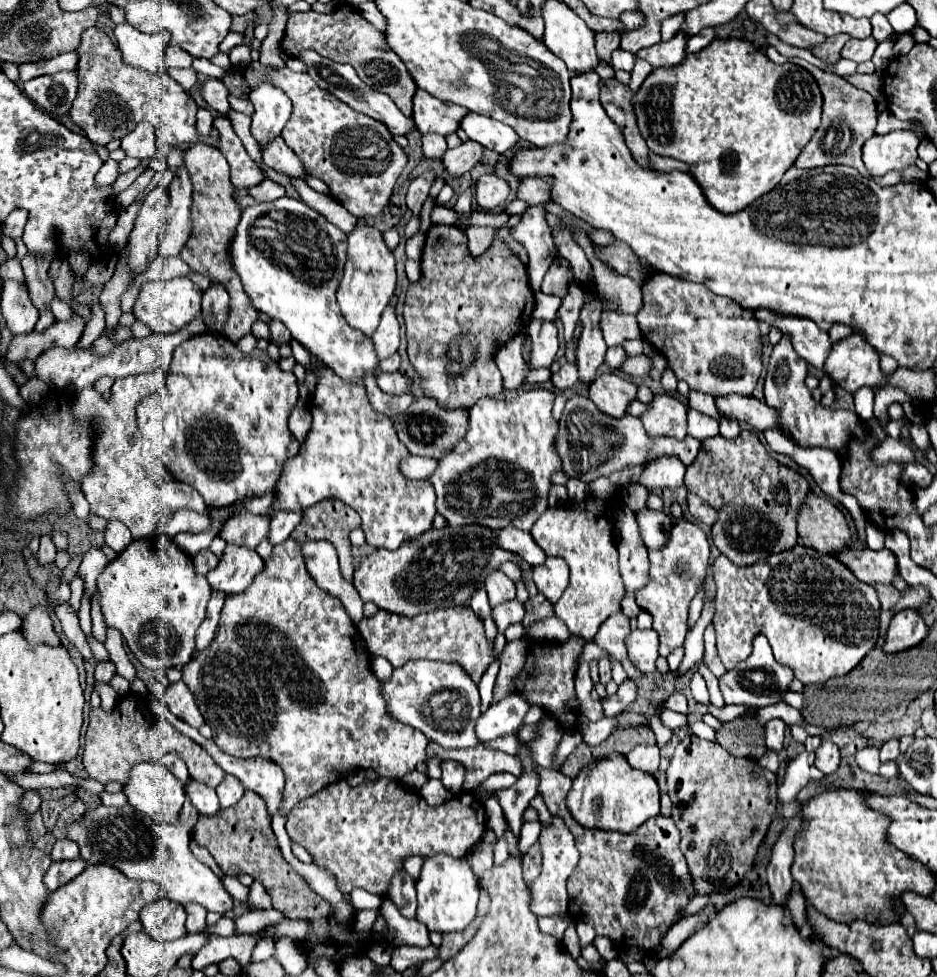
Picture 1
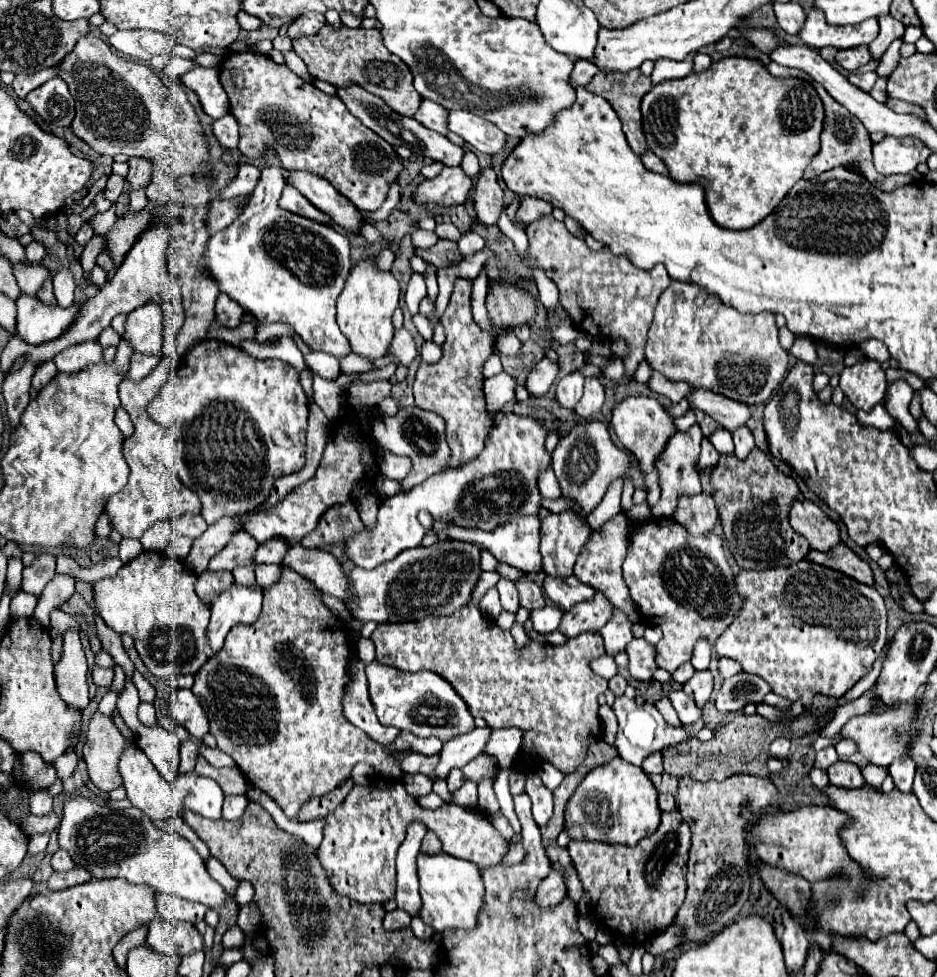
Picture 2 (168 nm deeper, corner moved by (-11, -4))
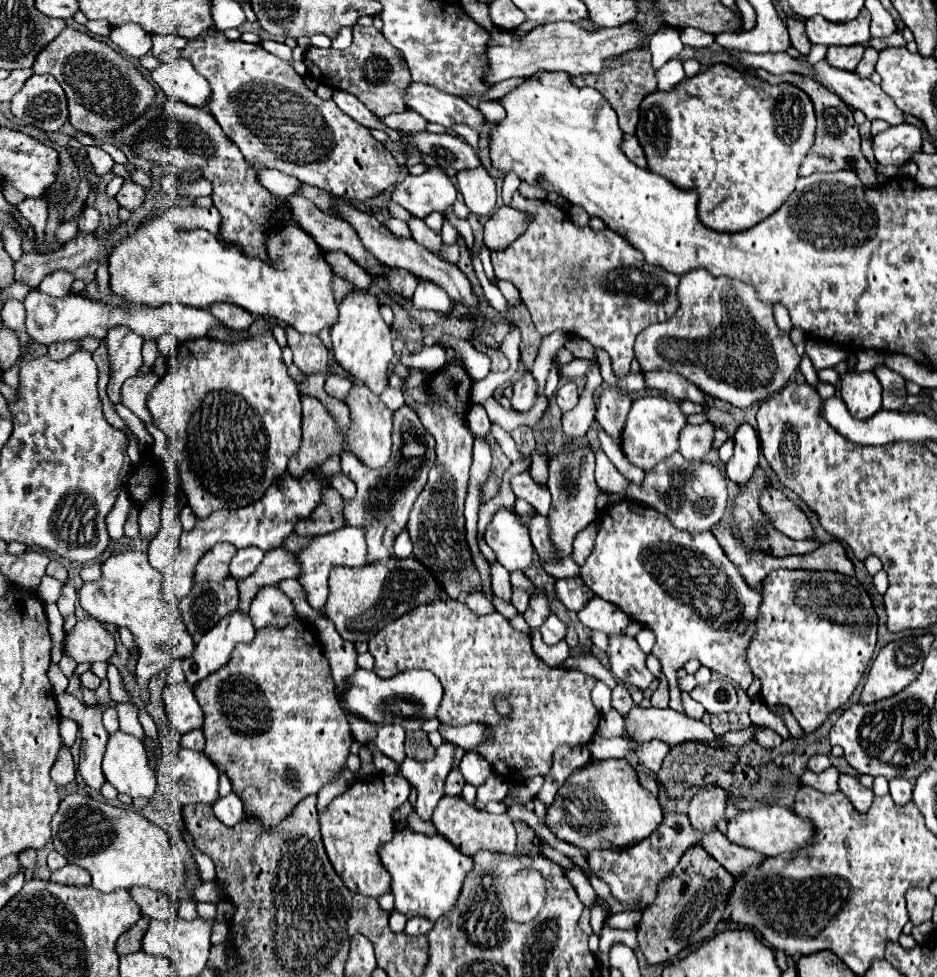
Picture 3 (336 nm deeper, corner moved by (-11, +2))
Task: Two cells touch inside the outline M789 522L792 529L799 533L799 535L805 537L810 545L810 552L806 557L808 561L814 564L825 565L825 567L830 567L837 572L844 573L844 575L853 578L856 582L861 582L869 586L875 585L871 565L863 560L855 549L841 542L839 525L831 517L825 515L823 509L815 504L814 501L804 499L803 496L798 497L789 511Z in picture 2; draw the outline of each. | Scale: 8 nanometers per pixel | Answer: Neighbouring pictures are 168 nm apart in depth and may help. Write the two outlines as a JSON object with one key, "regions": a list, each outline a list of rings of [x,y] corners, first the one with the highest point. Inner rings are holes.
{"regions":[[[[798,497],[789,511],[792,529],[805,537],[810,550],[829,551],[842,543],[839,525],[814,501]]],[[[839,543],[839,545],[826,552],[810,550],[806,559],[814,564],[825,565],[825,567],[844,573],[856,582],[869,586],[875,585],[871,565],[863,560],[855,549],[844,543]]]]}

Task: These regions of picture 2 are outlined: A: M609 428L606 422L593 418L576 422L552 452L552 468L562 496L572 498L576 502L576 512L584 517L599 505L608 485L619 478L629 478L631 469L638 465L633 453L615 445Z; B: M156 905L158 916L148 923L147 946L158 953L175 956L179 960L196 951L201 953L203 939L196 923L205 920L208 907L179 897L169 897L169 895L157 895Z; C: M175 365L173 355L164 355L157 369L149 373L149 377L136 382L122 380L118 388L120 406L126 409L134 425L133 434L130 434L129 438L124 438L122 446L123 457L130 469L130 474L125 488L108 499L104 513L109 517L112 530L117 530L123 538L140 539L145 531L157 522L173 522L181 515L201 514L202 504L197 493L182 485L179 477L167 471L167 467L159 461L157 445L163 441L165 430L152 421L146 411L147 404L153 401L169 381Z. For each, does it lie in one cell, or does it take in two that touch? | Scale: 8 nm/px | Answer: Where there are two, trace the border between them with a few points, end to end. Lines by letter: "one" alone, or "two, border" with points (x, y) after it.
A: one
B: two, border (158, 916), (170, 921), (183, 920), (195, 924)
C: one

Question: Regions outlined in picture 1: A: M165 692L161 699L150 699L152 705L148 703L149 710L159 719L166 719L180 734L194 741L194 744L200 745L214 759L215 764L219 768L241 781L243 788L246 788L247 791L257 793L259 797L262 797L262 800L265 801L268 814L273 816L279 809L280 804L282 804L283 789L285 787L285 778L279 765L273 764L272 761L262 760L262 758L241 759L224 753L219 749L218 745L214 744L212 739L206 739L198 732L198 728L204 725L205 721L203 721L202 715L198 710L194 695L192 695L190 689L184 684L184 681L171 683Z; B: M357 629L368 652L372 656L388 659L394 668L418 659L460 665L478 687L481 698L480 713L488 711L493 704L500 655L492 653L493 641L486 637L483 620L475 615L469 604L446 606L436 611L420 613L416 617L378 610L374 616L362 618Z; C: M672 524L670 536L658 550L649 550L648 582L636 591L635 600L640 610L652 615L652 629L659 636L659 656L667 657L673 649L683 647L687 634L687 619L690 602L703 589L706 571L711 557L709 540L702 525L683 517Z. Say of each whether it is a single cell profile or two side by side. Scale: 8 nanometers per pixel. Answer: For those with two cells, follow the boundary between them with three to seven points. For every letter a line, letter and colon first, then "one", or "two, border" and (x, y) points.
A: two, border (161, 699), (179, 718), (197, 728)
B: two, border (496, 656), (479, 678), (477, 685)
C: one

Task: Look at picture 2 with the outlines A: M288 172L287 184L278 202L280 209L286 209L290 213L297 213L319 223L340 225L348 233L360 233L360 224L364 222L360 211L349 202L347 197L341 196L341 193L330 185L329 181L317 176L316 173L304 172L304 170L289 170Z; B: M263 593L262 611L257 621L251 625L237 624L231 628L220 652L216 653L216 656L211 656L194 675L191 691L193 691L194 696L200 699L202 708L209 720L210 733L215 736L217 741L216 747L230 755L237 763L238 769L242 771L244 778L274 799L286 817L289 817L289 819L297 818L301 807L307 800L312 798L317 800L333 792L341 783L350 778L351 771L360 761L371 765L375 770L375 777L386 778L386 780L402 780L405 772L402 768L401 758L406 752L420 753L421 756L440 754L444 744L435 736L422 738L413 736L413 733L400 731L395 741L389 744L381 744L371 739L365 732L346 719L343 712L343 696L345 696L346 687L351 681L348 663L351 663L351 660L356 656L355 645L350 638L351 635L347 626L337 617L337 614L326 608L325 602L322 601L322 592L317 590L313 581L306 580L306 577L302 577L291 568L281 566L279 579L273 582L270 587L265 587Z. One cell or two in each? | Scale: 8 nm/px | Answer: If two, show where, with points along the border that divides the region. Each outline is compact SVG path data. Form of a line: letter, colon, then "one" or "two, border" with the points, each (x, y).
A: two, border (287, 184), (294, 186), (312, 204), (324, 212), (333, 223)
B: one

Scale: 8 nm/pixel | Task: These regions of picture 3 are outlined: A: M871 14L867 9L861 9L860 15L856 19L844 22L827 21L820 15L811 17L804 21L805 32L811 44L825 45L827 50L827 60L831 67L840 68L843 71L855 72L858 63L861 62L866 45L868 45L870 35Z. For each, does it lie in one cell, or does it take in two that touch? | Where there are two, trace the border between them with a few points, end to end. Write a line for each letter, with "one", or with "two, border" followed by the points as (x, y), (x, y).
A: two, border (865, 45), (832, 45), (828, 47)

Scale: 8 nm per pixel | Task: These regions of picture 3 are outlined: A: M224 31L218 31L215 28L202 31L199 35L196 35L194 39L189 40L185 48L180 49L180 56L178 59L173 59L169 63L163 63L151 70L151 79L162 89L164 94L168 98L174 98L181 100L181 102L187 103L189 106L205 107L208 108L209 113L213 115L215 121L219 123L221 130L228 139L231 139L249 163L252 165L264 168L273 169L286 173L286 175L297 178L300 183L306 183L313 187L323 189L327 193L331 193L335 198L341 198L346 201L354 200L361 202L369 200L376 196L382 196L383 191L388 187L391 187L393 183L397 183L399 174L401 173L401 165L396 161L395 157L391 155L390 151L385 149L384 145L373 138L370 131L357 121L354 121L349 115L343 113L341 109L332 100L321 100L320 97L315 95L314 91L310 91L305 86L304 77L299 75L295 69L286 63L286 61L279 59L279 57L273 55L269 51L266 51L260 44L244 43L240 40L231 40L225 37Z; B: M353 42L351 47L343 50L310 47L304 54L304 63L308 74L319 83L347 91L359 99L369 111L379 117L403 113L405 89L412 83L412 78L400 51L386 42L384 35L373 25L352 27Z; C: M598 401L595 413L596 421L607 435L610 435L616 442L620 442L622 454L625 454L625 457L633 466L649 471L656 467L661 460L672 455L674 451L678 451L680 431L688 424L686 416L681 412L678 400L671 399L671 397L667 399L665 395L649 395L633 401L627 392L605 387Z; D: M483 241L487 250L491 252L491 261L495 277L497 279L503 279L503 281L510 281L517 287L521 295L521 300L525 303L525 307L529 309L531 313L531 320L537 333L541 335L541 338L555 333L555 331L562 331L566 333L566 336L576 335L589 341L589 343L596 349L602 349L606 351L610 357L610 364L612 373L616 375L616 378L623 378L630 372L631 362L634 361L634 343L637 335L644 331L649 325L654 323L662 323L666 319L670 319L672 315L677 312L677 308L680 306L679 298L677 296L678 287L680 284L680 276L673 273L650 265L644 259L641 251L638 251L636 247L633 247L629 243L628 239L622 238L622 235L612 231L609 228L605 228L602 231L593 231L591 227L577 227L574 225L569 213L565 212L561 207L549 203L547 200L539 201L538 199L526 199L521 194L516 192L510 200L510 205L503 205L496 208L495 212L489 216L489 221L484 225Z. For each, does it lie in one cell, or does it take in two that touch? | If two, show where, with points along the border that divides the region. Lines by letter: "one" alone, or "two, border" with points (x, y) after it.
A: two, border (179, 57), (186, 58), (208, 83), (211, 92), (207, 102), (208, 107)
B: one
C: two, border (632, 400), (620, 434), (620, 441)
D: two, border (509, 205), (514, 209), (526, 212), (531, 217), (525, 230), (505, 248), (491, 252)

